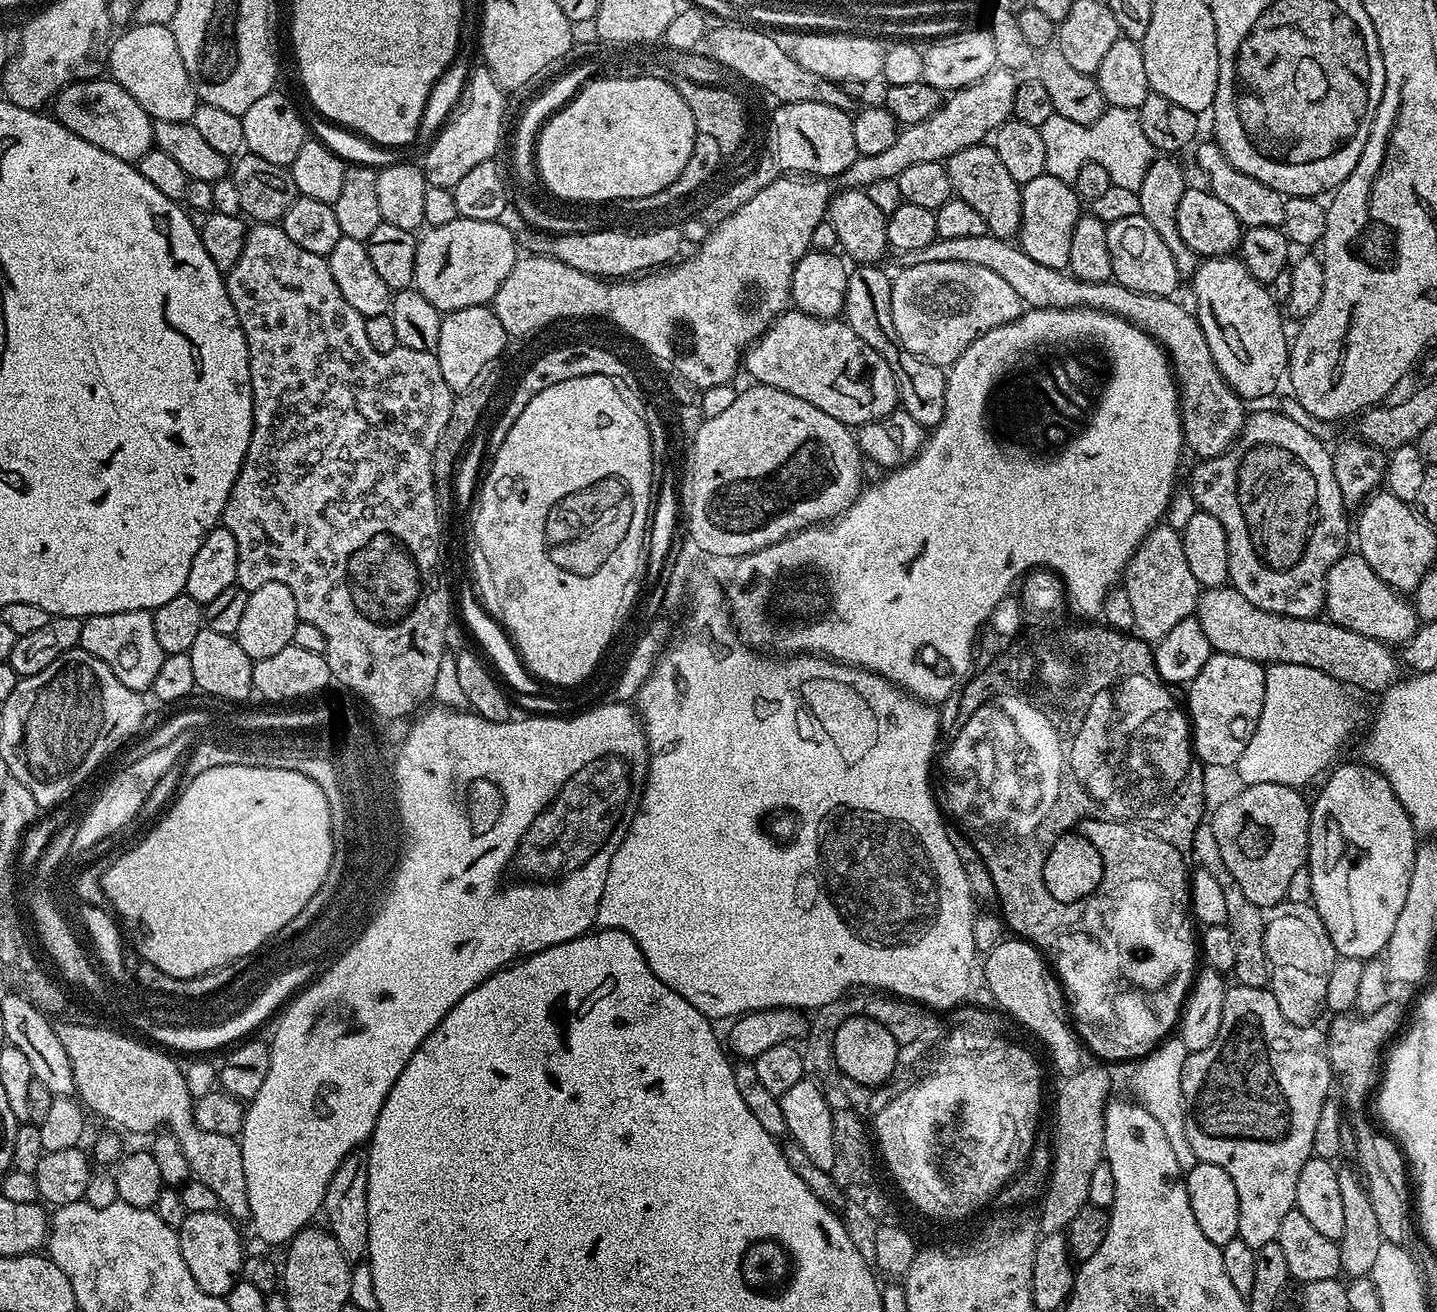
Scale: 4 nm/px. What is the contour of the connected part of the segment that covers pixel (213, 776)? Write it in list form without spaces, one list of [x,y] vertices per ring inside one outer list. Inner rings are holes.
[[[214,766],[183,785],[182,791],[171,801],[167,811],[155,821],[156,829],[141,844],[134,845],[129,852],[122,853],[116,861],[107,865],[102,881],[102,896],[112,903],[111,911],[118,917],[119,926],[126,933],[127,943],[136,947],[137,954],[146,963],[160,969],[157,971],[161,977],[169,976],[172,972],[191,974],[201,971],[202,966],[224,964],[224,959],[240,956],[241,950],[253,948],[258,952],[271,936],[278,935],[291,920],[296,922],[301,919],[330,869],[333,819],[334,809],[328,805],[326,794],[322,794],[318,784],[310,782],[310,778],[304,774],[290,769],[258,766]]]

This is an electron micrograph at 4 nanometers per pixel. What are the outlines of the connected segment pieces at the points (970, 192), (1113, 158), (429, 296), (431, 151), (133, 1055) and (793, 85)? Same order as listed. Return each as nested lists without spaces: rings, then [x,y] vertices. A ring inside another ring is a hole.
[[[985,142],[966,146],[958,150],[958,154],[948,157],[946,167],[953,193],[978,210],[978,215],[986,222],[988,235],[1012,240],[1019,233],[1022,222],[1022,186],[1010,176],[993,145]]]
[[[1107,107],[1092,124],[1082,124],[1053,113],[1039,128],[1046,149],[1047,175],[1075,183],[1081,166],[1096,162],[1105,167],[1113,185],[1139,191],[1153,158],[1154,149],[1142,130],[1138,110]]]
[[[465,216],[446,226],[428,228],[416,241],[416,261],[414,262],[414,287],[442,314],[462,310],[466,306],[487,305],[496,297],[496,291],[506,282],[506,274],[518,259],[516,240],[510,229],[500,220],[475,220]]]
[[[479,66],[468,76],[444,129],[436,136],[436,141],[428,148],[422,159],[424,176],[429,184],[453,188],[469,170],[474,170],[478,162],[493,159],[500,148],[500,131],[504,128],[505,89],[494,78],[486,66]]]
[[[65,1022],[55,1025],[58,1042],[62,1042],[66,1058],[70,1058],[70,1070],[76,1083],[74,1092],[80,1103],[91,1115],[93,1112],[128,1132],[171,1132],[178,1140],[178,1146],[182,1146],[182,1154],[186,1154],[189,1173],[195,1179],[206,1182],[206,1186],[218,1194],[220,1208],[233,1221],[247,1221],[250,1202],[237,1137],[210,1134],[197,1126],[192,1119],[194,1099],[184,1081],[184,1072],[181,1065],[176,1065],[167,1056],[167,1051],[135,1035],[123,1036],[106,1027]]]
[[[734,26],[731,32],[726,29],[716,33],[717,63],[729,73],[737,72],[741,81],[749,77],[757,82],[760,92],[769,92],[776,102],[797,104],[798,102],[818,102],[822,106],[834,106],[834,110],[842,110],[849,114],[855,113],[858,103],[847,92],[847,87],[841,86],[835,80],[822,78],[822,74],[814,74],[814,70],[806,70],[799,62],[788,55],[779,39],[767,36],[764,30],[756,26]]]

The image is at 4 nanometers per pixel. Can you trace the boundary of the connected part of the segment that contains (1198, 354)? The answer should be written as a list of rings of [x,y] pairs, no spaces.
[[[1078,280],[1078,296],[1084,296],[1084,308],[1100,308],[1103,312],[1116,312],[1119,309],[1120,299],[1128,300],[1136,312],[1127,313],[1127,320],[1138,326],[1148,336],[1152,336],[1157,344],[1164,349],[1178,385],[1180,398],[1180,425],[1184,427],[1184,443],[1189,453],[1193,452],[1196,458],[1207,458],[1222,454],[1232,445],[1232,441],[1240,434],[1246,419],[1245,401],[1237,396],[1236,391],[1222,378],[1214,358],[1210,354],[1210,346],[1206,342],[1206,334],[1202,334],[1202,326],[1196,321],[1196,313],[1191,307],[1183,308],[1172,296],[1155,296],[1142,294],[1130,290],[1126,286],[1112,280],[1106,282],[1082,282]]]

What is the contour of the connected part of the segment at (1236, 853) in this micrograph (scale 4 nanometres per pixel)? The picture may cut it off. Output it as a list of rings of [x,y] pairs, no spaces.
[[[1262,782],[1242,787],[1234,798],[1210,812],[1226,870],[1234,874],[1242,894],[1262,910],[1275,907],[1287,897],[1290,878],[1308,863],[1312,810],[1302,793],[1299,787]]]

